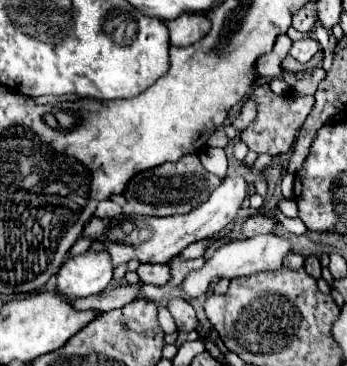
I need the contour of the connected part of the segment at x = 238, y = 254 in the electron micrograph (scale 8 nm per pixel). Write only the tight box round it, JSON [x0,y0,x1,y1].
[182,234,292,298]

